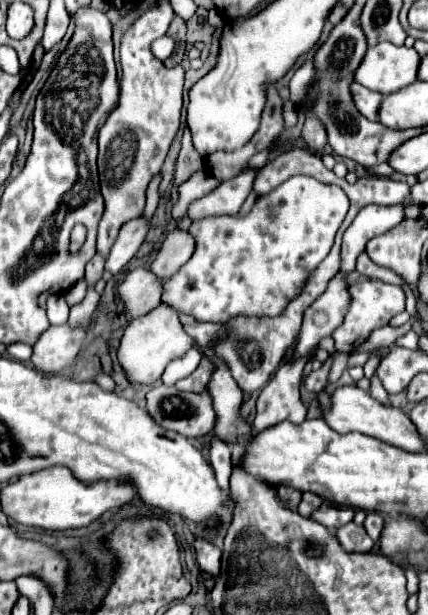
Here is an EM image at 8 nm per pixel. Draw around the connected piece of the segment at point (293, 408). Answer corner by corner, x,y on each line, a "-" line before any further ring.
315,350
307,358
301,358
301,362
285,362
275,372
271,382
261,390
261,394
259,394
259,412
257,412
255,420
253,420
253,426
257,428
257,432
263,432
263,430
267,430
267,428
271,428
271,426
275,426
279,422
285,422
285,420
289,420
293,424
301,424
305,420
307,406
301,400
299,388
301,388
301,380
303,380
303,366
307,364
307,360
313,354
315,354

